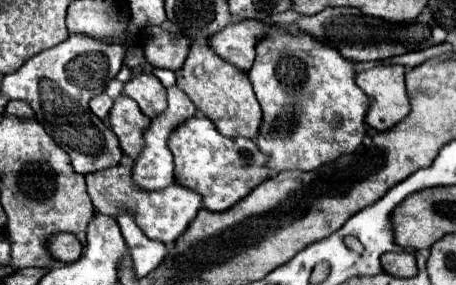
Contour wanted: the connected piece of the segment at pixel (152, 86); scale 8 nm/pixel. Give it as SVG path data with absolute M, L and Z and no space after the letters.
M140 73L134 75L130 81L124 83L126 97L134 99L144 115L158 117L166 107L166 87L160 83L160 79L152 73Z

